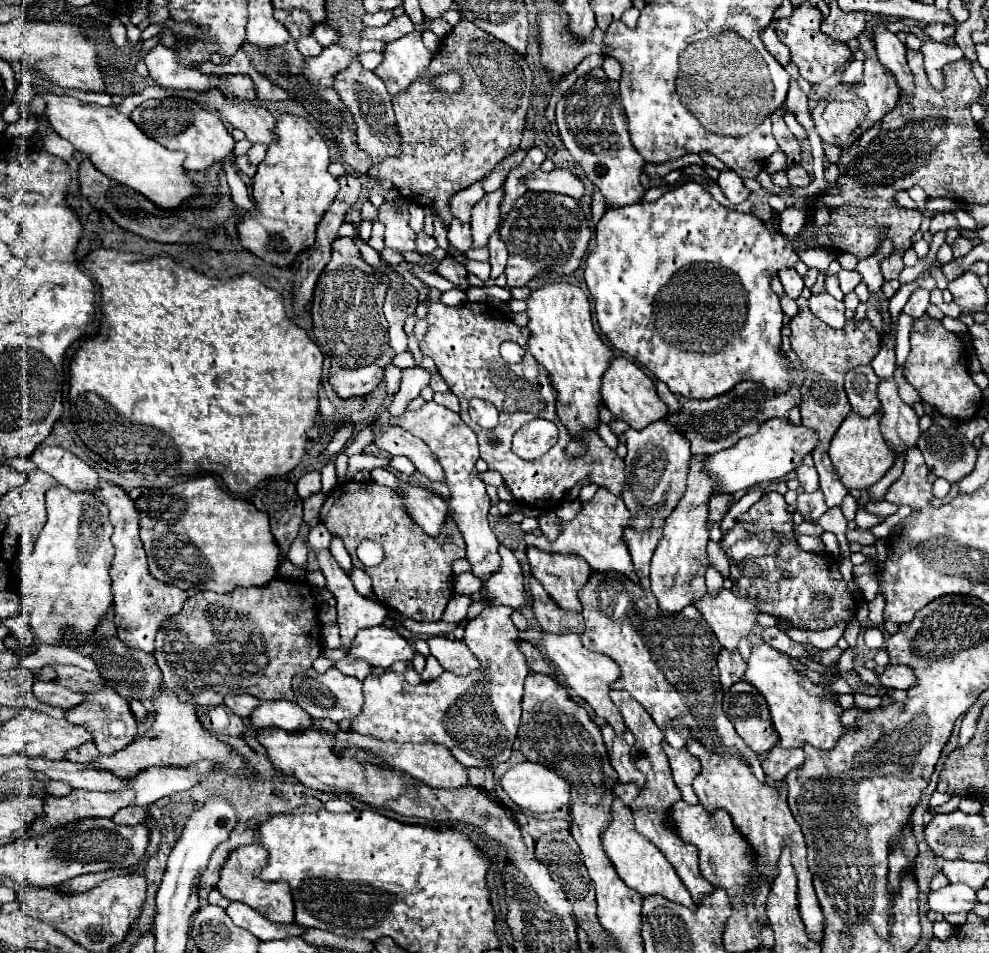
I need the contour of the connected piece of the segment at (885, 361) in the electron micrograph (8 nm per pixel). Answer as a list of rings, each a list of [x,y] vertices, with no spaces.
[[[895,325],[891,335],[885,335],[881,341],[881,351],[877,357],[871,361],[873,371],[879,375],[880,379],[891,379],[895,371]]]

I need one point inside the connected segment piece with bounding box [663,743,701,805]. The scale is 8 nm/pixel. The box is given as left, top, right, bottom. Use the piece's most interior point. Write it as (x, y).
(685, 767)

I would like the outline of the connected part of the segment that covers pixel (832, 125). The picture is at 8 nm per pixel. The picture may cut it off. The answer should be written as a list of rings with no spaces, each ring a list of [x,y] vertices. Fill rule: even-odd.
[[[861,35],[861,37],[857,37],[857,41],[859,41],[859,49],[867,53],[863,81],[859,81],[857,85],[847,85],[843,89],[833,89],[811,111],[821,139],[825,143],[837,145],[841,149],[851,147],[869,127],[873,127],[877,121],[881,121],[899,101],[897,85],[893,83],[893,75],[889,75],[889,71],[885,71],[885,67],[881,67],[879,59],[875,55],[875,47],[873,47],[871,37]]]

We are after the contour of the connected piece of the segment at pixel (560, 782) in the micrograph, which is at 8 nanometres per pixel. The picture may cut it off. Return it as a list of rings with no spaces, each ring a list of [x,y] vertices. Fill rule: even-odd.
[[[519,763],[501,779],[503,791],[519,809],[533,813],[559,811],[569,805],[569,783],[539,763]]]

